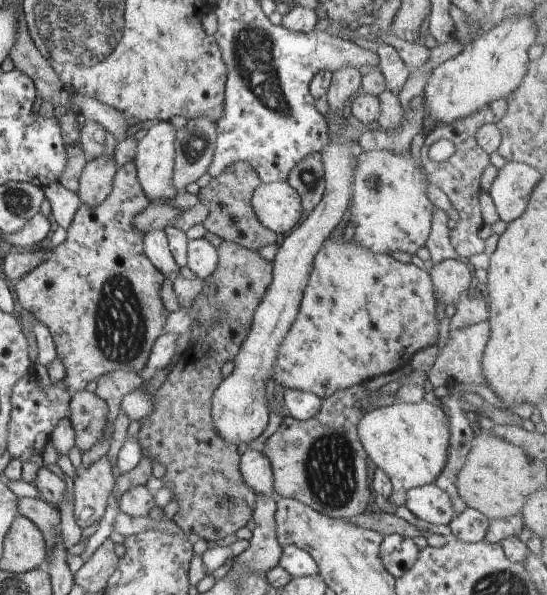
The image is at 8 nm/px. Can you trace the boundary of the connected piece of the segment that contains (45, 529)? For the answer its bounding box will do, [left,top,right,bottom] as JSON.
[17,498,61,559]

